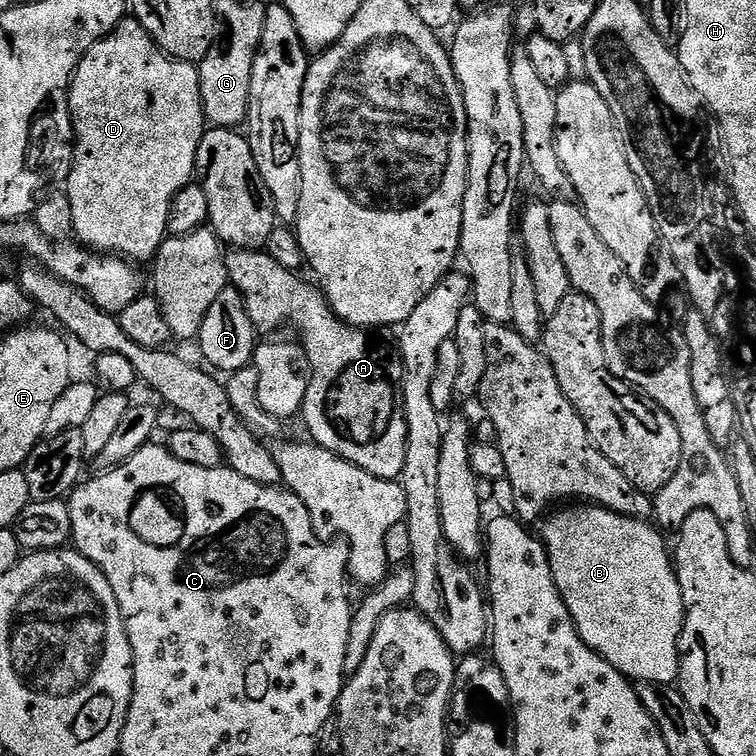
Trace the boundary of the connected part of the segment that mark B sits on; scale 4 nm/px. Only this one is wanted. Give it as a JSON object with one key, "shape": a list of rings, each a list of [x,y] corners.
{"shape":[[[565,508],[568,508],[565,512],[553,511],[543,521],[542,543],[548,552],[554,582],[574,618],[578,634],[584,639],[586,646],[606,658],[610,666],[617,668],[629,680],[675,685],[680,679],[680,635],[684,625],[684,599],[676,577],[669,541],[668,544],[664,541],[665,533],[647,519],[623,516],[609,508]]]}

